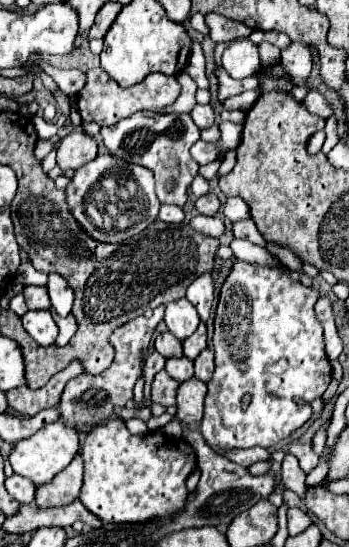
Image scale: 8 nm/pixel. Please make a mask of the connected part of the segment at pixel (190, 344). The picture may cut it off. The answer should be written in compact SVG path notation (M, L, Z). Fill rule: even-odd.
M200 323L198 329L196 329L196 333L182 341L182 347L184 347L184 355L186 357L196 359L206 349L206 325Z

